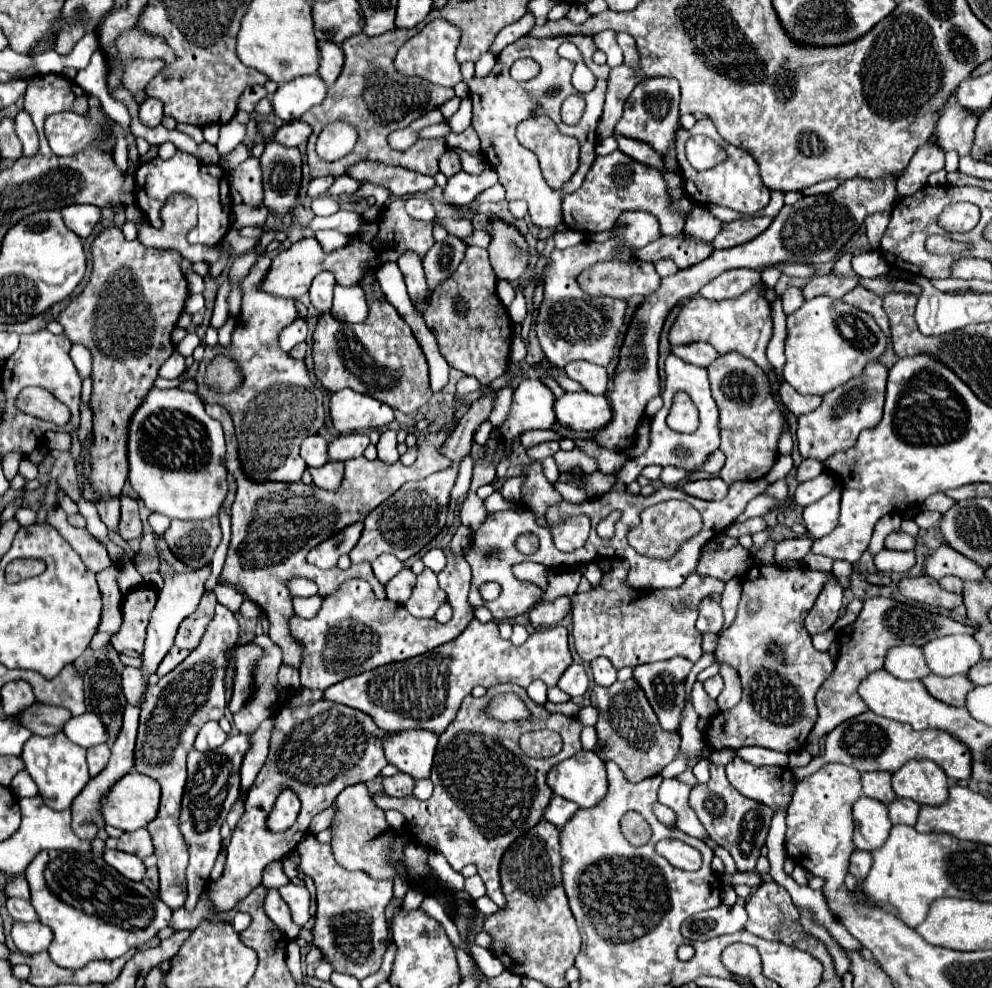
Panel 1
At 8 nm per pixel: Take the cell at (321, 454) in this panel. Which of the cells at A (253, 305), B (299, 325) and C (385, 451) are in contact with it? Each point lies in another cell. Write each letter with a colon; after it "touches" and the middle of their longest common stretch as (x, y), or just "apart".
A: touches (300, 448)
B: apart
C: apart

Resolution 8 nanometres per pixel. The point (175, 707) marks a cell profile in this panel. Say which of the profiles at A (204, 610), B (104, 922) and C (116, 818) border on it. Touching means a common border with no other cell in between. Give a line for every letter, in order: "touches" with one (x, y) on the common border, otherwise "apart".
A: touches (206, 626)
B: touches (164, 902)
C: touches (160, 792)

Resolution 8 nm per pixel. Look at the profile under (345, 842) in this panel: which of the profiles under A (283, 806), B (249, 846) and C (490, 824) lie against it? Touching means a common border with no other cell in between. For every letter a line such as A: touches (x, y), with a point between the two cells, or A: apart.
A: apart
B: touches (348, 786)
C: touches (376, 804)

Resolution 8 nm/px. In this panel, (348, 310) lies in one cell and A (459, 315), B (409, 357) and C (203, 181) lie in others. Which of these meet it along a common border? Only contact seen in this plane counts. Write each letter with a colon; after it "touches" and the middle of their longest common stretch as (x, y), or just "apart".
A: apart
B: touches (356, 322)
C: apart

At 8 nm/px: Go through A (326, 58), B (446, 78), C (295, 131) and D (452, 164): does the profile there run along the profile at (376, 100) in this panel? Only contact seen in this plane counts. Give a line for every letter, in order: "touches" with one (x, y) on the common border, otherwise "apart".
A: touches (343, 65)
B: touches (415, 75)
C: touches (310, 125)
D: touches (439, 159)

